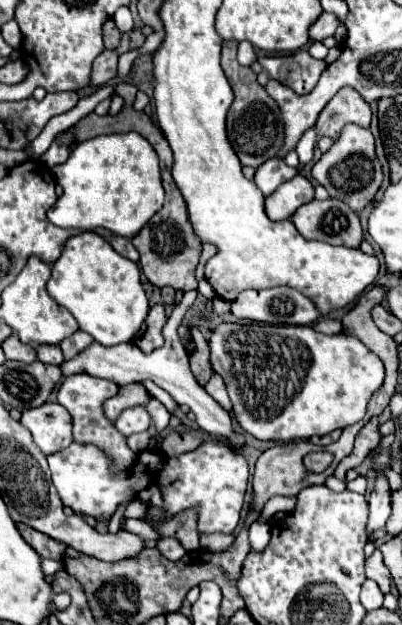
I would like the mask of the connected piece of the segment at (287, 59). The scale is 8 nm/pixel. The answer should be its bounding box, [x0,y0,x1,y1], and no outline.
[258,51,326,93]

